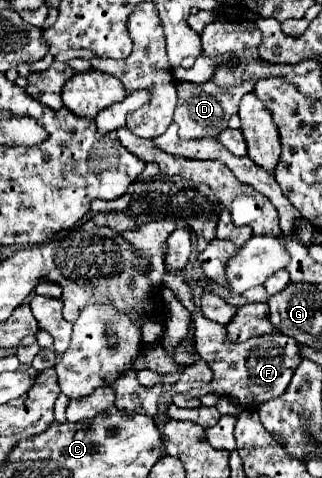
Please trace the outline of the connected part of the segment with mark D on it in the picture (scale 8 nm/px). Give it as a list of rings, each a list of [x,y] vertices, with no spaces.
[[[179,81],[177,93],[179,103],[173,115],[173,121],[179,125],[179,137],[183,139],[203,139],[203,137],[217,137],[223,129],[227,129],[227,121],[239,109],[239,101],[245,93],[253,91],[253,83],[241,83],[235,89],[219,89],[211,81],[207,83],[189,83]]]

